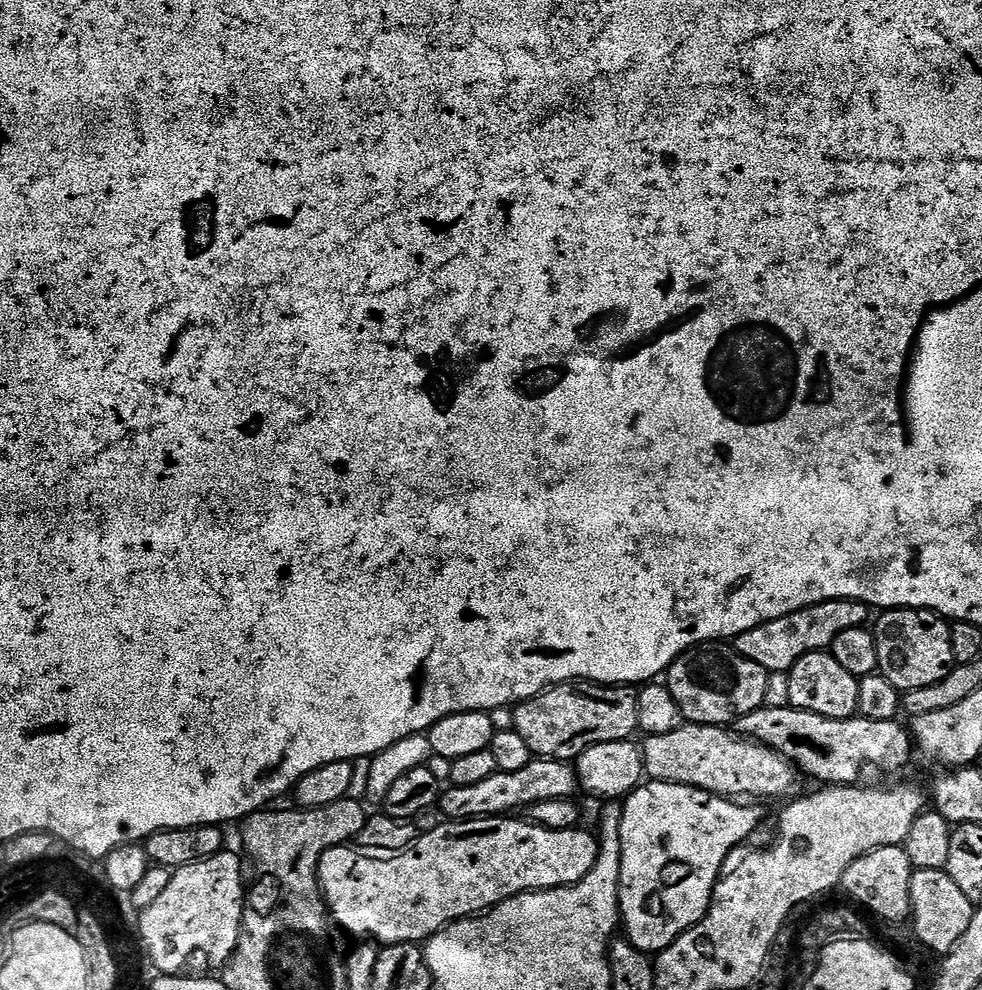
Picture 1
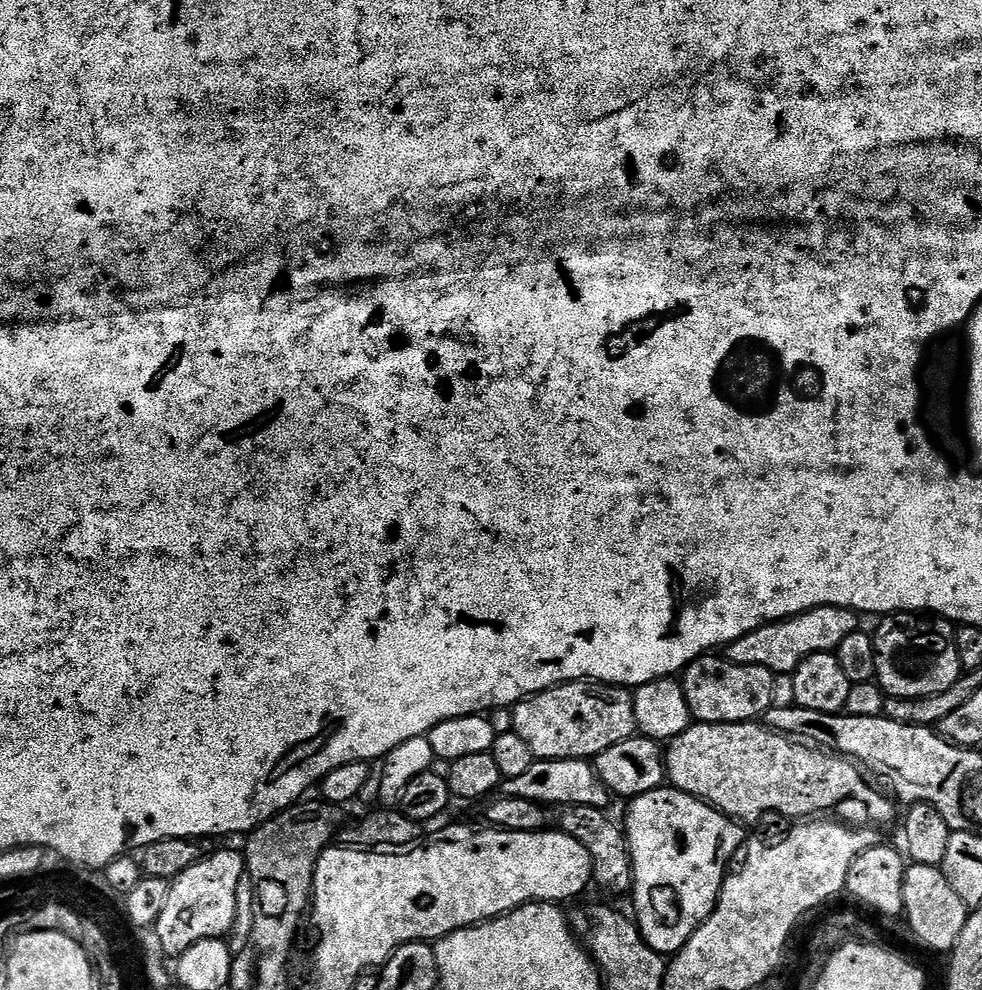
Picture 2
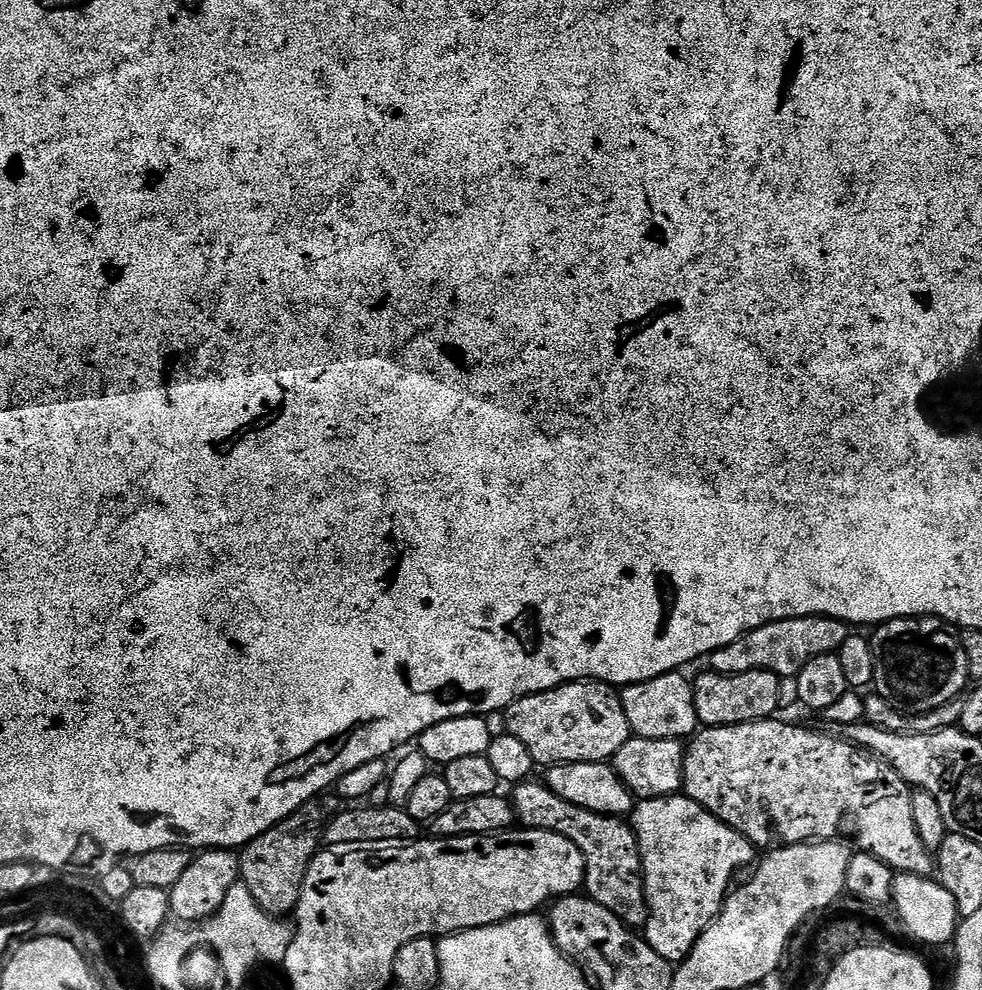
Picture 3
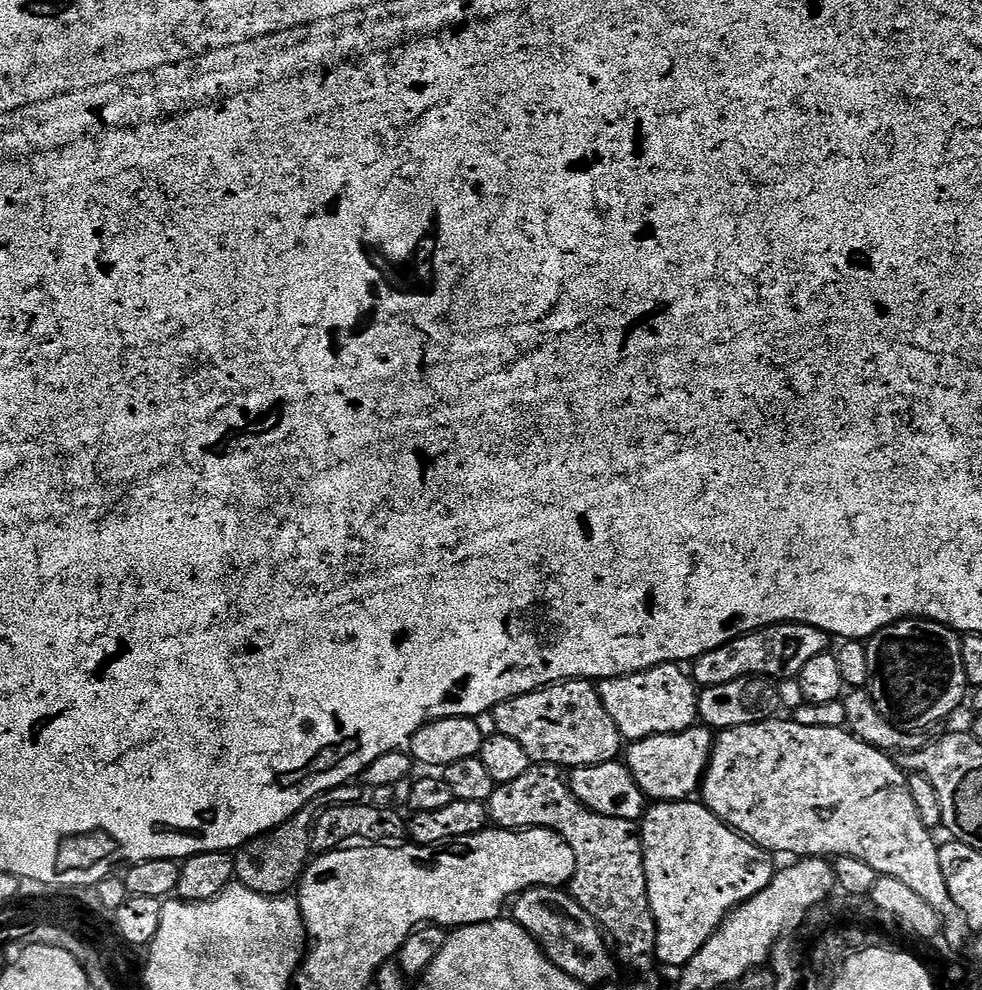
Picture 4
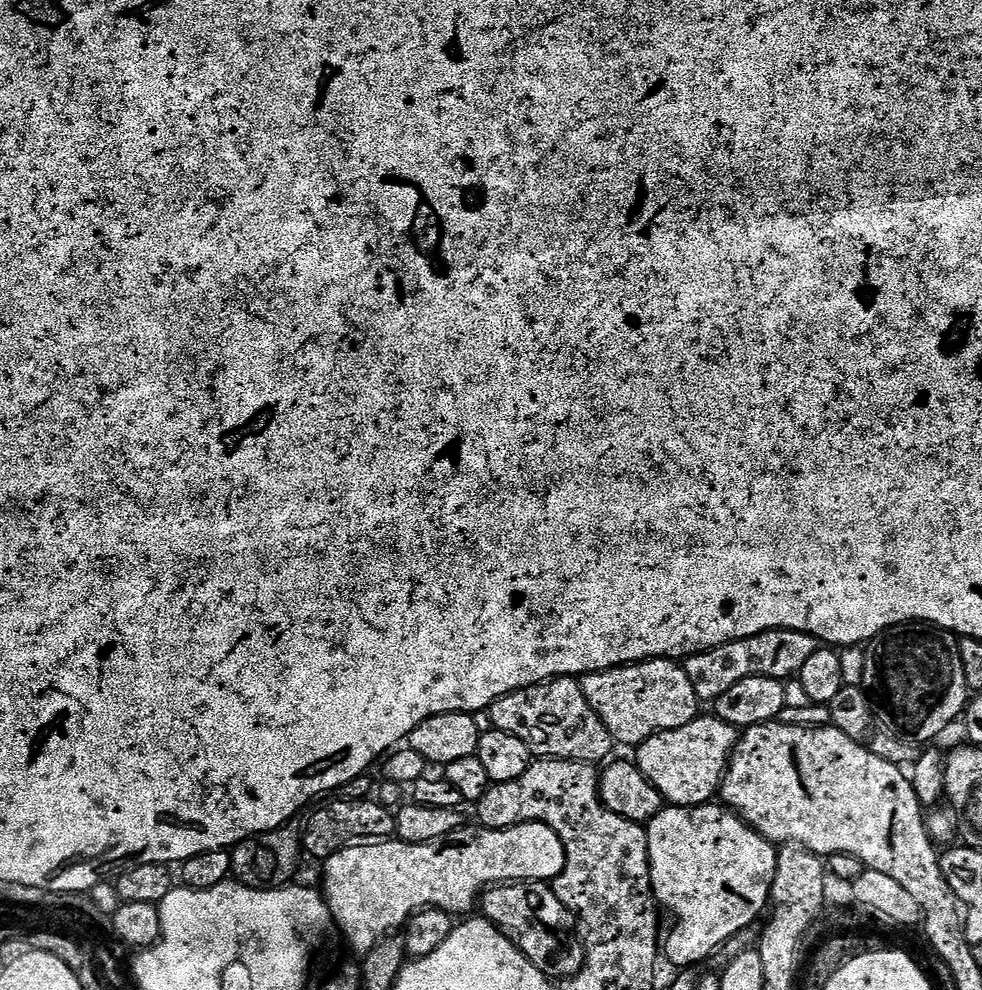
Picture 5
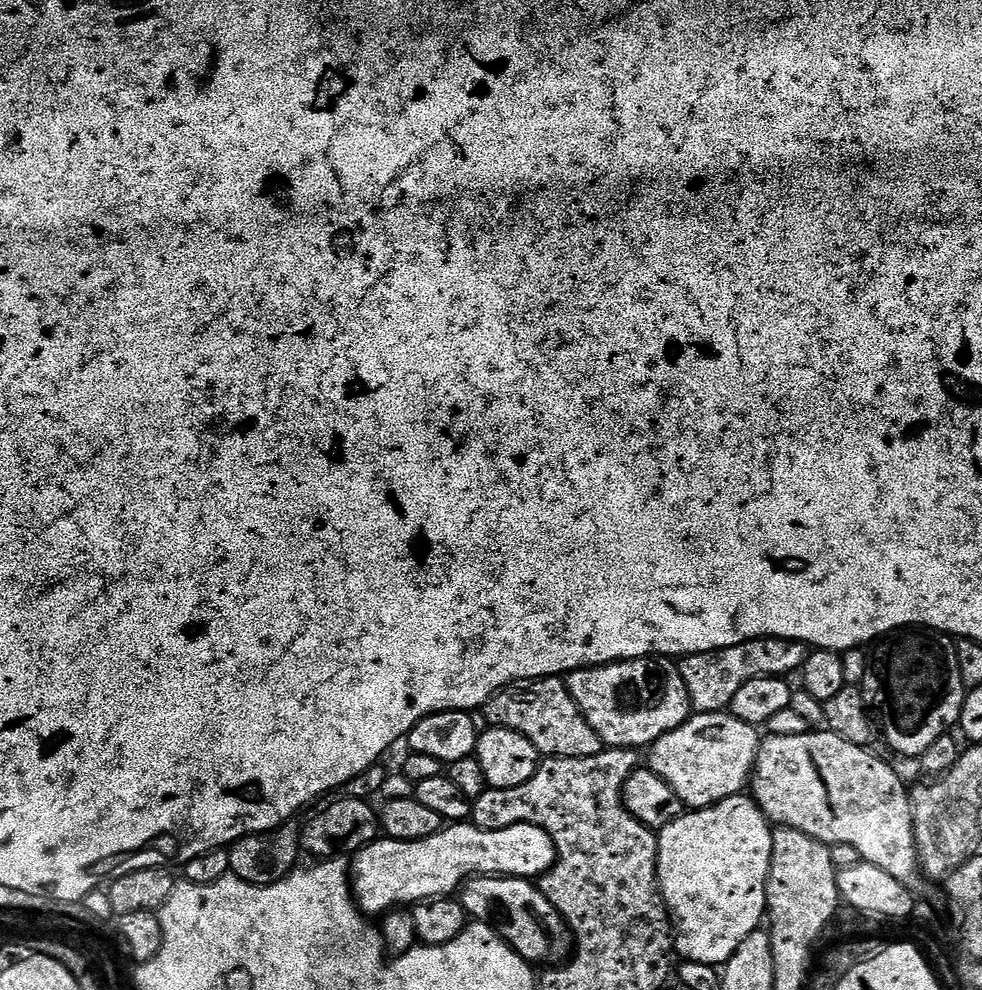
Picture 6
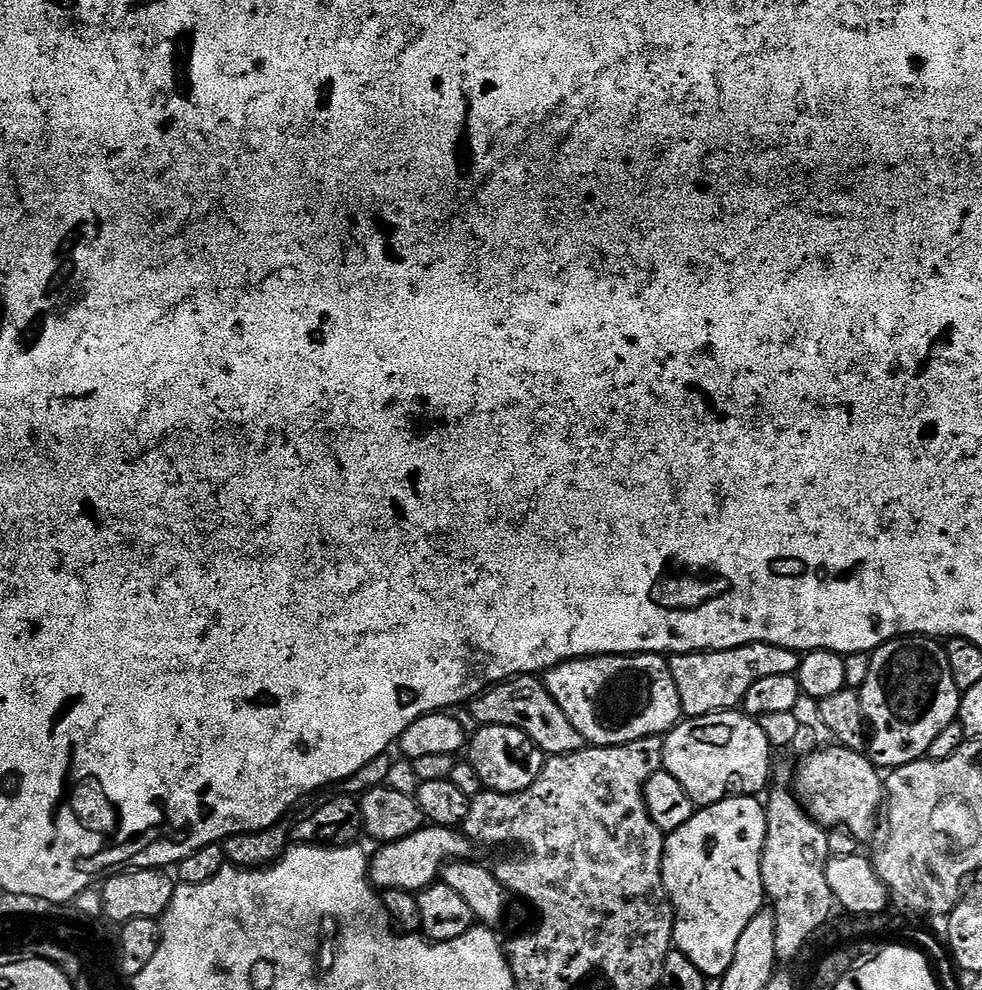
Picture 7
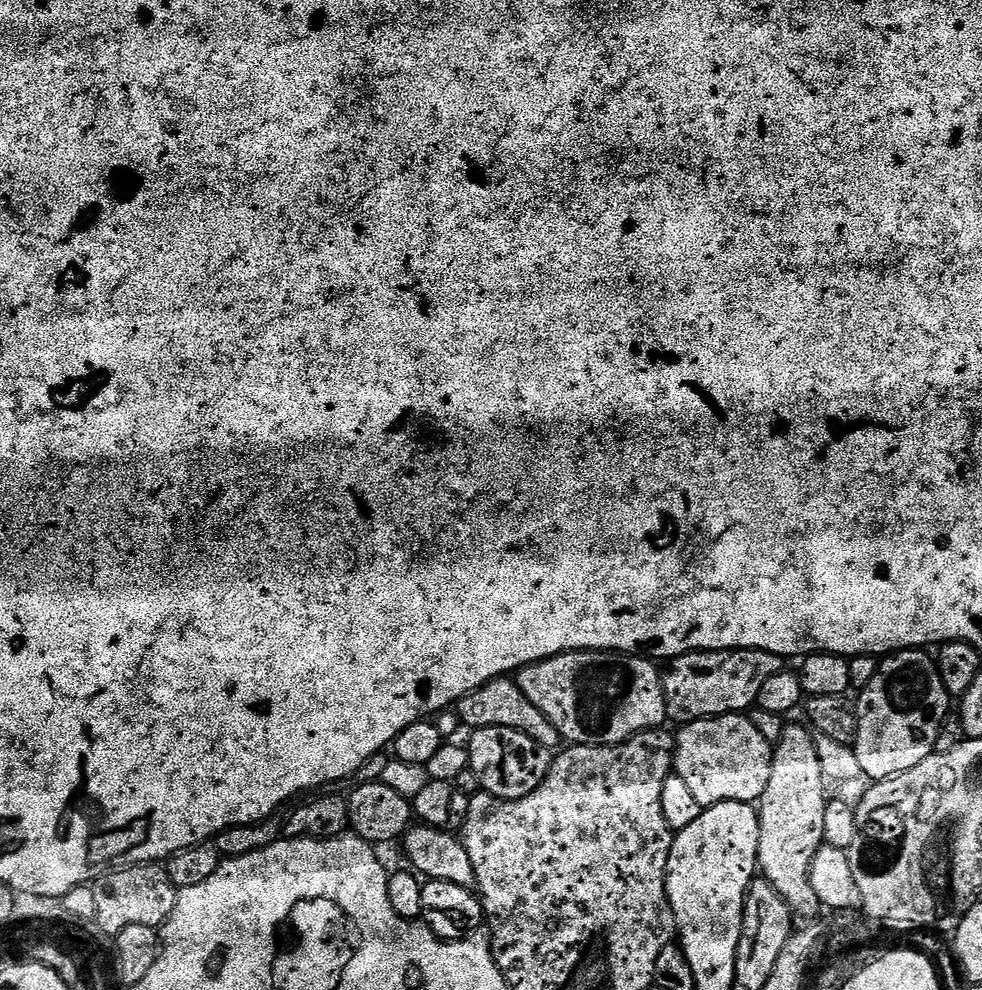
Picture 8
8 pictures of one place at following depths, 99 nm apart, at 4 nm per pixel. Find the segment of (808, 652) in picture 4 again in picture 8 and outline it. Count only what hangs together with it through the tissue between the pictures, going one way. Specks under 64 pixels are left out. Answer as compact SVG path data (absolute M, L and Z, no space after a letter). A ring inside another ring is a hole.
M734 648L722 652L684 652L682 655L675 657L671 661L672 664L663 673L662 679L664 682L664 697L666 698L666 710L668 711L668 720L674 722L677 720L677 725L683 726L694 722L695 720L703 720L705 716L730 716L733 714L744 714L749 711L756 704L758 694L762 690L763 684L766 683L766 678L771 678L774 674L782 671L781 657L774 655L772 652L766 650L758 650L757 648Z

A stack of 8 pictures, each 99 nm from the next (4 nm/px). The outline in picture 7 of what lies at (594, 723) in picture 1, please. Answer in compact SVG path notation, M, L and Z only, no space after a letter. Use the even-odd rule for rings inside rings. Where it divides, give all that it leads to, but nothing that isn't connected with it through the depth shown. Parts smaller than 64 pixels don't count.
M535 675L514 676L502 684L494 684L486 692L481 692L471 701L472 716L477 725L510 726L514 730L522 730L548 756L565 756L571 752L579 752L585 747L582 734L574 730L570 718L562 711L562 706L550 698L543 679Z

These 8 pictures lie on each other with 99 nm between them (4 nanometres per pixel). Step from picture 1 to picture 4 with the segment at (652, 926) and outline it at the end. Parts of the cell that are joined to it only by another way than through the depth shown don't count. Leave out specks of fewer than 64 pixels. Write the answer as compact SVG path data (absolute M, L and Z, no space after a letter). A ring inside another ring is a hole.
M691 799L653 803L645 811L638 831L644 843L648 901L656 923L656 959L661 965L669 964L673 970L679 970L706 946L729 912L770 886L774 875L773 857L723 824L703 803Z

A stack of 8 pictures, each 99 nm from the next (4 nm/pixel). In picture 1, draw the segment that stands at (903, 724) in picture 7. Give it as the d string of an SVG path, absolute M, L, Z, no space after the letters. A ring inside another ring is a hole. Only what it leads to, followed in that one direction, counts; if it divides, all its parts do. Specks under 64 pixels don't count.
M889 608L879 613L880 621L874 627L876 637L876 667L879 675L891 682L901 694L910 690L918 690L922 686L934 686L934 682L942 682L946 674L954 667L950 650L950 624L938 612L928 608Z

